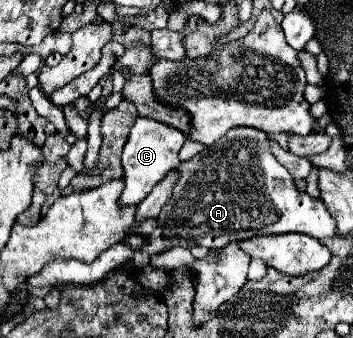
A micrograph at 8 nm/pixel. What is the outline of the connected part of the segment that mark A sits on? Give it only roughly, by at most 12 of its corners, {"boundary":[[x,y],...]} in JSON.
{"boundary":[[229,129],[177,167],[157,229],[31,287],[93,285],[171,247],[337,233],[269,139]]}

